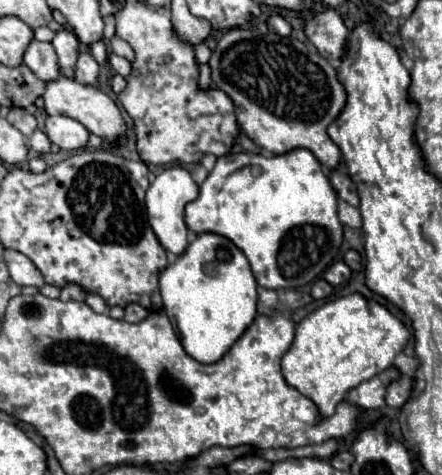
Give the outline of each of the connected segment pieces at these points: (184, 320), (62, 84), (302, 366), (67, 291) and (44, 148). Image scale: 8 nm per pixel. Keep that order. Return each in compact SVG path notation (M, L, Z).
M199 234L185 254L161 272L159 288L181 346L201 364L219 362L257 316L257 282L249 262L231 240L217 234Z
M61 76L57 80L47 82L47 90L45 90L43 100L45 100L45 110L47 110L49 116L57 116L57 114L69 116L69 118L81 122L95 136L107 138L111 142L119 142L127 136L127 124L123 120L121 110L117 108L117 104L103 90L99 90L95 86L77 84L71 78Z
M349 294L323 304L297 324L295 340L283 354L281 370L289 386L313 400L321 422L335 414L347 390L387 370L407 340L409 330L385 306L365 300L361 294Z
M67 284L61 288L61 300L85 300L87 292L77 284Z
M35 130L35 132L29 136L27 144L29 144L29 148L33 148L33 150L39 152L39 154L47 154L47 152L49 152L49 146L51 146L51 140L49 140L49 136L47 136L43 130Z

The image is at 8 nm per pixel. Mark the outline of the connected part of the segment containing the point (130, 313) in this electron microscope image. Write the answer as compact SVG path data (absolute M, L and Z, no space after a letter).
M129 304L127 308L125 308L125 320L127 322L141 322L141 320L145 320L149 316L149 312L143 308L143 306L139 306L139 304Z

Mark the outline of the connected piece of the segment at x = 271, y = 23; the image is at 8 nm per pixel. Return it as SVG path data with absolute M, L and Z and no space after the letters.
M271 14L269 20L267 20L267 26L269 26L269 30L273 30L273 32L277 32L281 36L287 36L291 32L291 26L279 14Z

